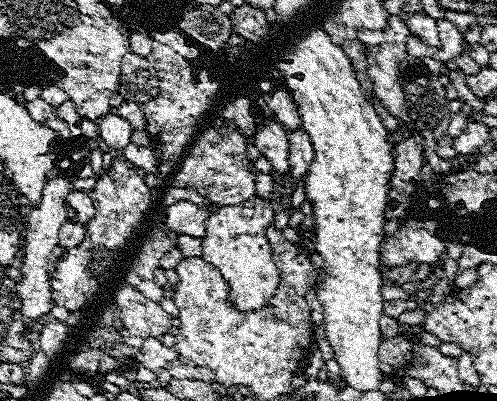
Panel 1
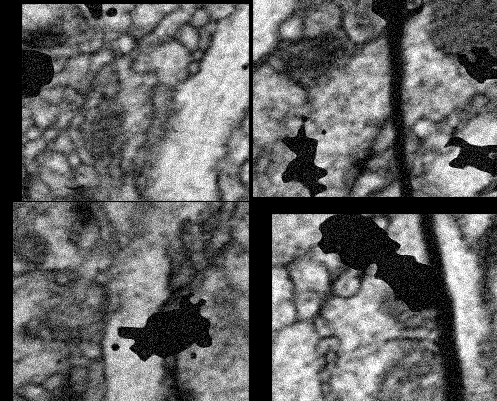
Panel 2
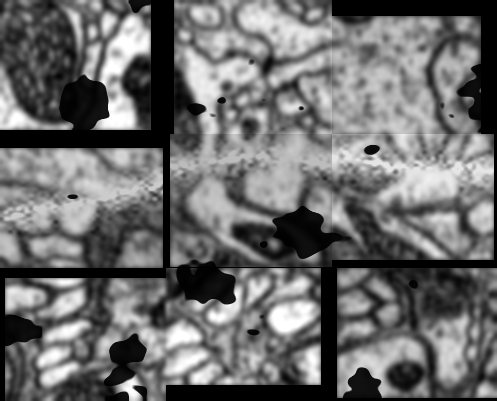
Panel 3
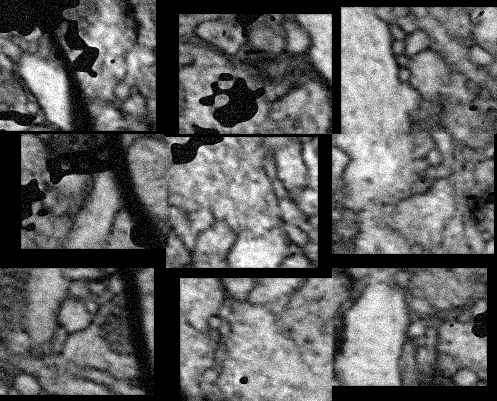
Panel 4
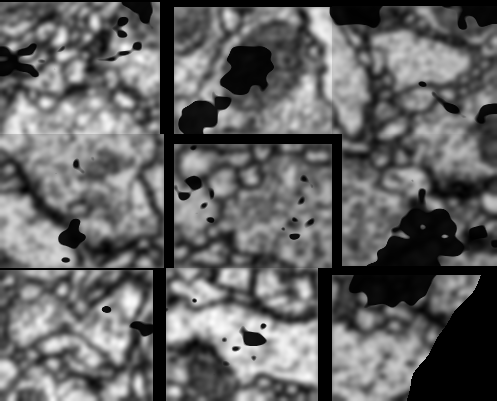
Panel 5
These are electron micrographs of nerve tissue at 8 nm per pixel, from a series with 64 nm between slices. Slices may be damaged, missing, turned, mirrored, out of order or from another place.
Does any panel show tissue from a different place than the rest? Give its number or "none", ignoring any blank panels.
3

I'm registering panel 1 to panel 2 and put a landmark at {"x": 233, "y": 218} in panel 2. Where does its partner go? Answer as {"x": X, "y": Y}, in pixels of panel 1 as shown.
{"x": 257, "y": 172}

